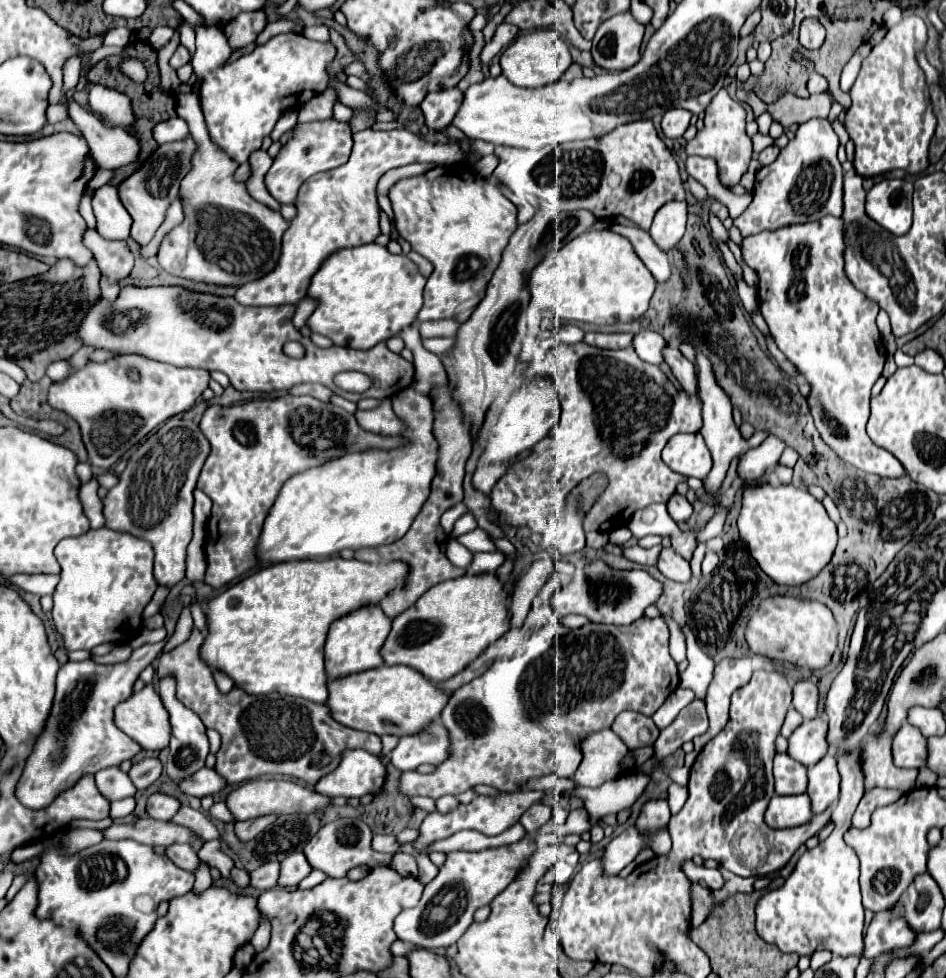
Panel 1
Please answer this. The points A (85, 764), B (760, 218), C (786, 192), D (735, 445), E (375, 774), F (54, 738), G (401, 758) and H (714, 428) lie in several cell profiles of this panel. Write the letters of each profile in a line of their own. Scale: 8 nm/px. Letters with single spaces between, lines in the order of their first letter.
A F
B C
D H
E
G

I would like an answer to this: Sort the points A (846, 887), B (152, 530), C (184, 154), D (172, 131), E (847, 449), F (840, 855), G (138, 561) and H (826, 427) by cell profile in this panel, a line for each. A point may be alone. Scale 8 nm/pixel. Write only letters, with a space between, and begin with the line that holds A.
A F
B
C
D
E H
G

